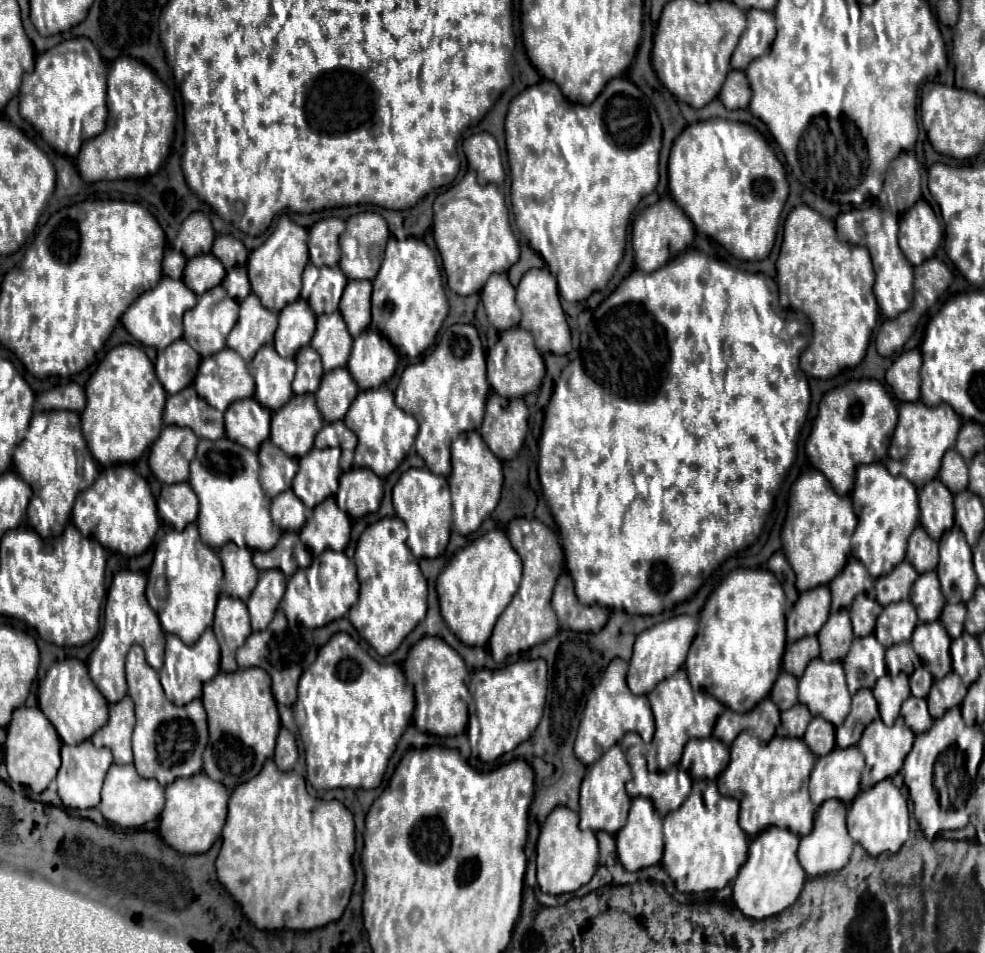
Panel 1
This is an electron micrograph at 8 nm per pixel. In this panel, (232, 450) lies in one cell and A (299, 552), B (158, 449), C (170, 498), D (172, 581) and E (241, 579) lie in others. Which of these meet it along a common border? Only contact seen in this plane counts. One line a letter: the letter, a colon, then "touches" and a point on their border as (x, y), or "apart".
A: touches (272, 548)
B: touches (192, 460)
C: touches (197, 498)
D: touches (202, 540)
E: touches (236, 544)

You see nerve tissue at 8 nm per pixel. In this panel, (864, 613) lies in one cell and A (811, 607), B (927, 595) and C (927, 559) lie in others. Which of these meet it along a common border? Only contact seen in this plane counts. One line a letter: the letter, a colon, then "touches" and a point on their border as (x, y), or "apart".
A: apart
B: apart
C: apart

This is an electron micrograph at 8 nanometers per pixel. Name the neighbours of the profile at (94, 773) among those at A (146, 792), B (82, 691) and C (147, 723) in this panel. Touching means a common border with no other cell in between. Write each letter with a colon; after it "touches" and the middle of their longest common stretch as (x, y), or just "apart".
A: touches (102, 785)
B: touches (76, 744)
C: apart

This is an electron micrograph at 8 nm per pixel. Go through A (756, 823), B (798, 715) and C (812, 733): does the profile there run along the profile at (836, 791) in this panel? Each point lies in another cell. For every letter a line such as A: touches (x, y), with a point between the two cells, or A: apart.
A: touches (808, 785)
B: apart
C: touches (827, 753)

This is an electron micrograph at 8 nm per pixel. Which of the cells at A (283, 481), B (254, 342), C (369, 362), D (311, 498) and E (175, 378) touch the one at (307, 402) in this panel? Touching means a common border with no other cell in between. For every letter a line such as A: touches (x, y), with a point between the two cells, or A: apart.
A: touches (282, 450)
B: apart
C: apart
D: touches (306, 453)
E: apart

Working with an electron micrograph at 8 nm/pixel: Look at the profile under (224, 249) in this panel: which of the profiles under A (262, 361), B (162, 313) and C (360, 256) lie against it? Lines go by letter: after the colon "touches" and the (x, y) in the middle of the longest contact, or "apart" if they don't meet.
A: apart
B: apart
C: apart

